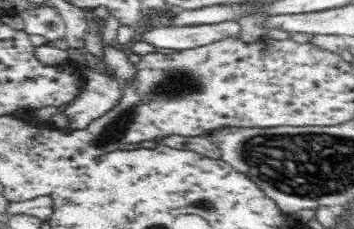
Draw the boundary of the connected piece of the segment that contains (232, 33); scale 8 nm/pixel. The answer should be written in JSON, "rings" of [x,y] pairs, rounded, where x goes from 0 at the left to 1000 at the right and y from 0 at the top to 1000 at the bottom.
{"rings":[[[633,92],[610,109],[554,118],[463,118],[441,109],[410,135],[401,179],[432,188],[446,210],[492,214],[506,227],[579,205],[638,162],[672,162],[684,144],[667,92]]]}

